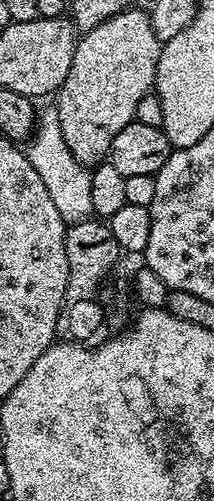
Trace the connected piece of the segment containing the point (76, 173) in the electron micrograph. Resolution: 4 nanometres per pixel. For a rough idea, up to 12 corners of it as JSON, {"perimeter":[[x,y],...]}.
{"perimeter":[[55,108],[39,111],[26,153],[65,223],[93,217],[92,170]]}

